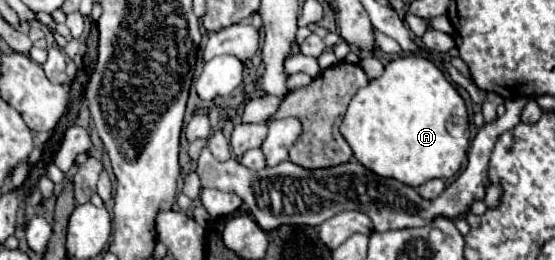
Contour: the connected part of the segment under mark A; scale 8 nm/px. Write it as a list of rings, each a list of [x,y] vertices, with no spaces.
[[[413,54],[389,62],[381,78],[361,88],[341,122],[343,138],[365,168],[411,188],[433,178],[449,180],[459,172],[469,146],[467,128],[467,108],[459,92],[427,58]]]

